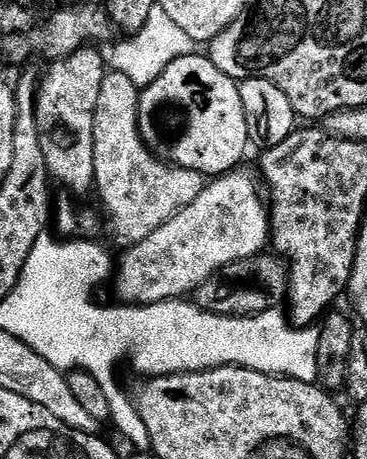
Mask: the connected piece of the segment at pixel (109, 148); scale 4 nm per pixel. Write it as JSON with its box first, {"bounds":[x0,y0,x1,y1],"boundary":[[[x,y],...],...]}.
{"bounds":[94,70,208,245],"boundary":[[[107,70],[94,114],[94,187],[106,206],[110,231],[122,245],[139,243],[180,213],[208,182],[199,171],[173,166],[151,153],[138,128],[140,88],[119,71]]]}

